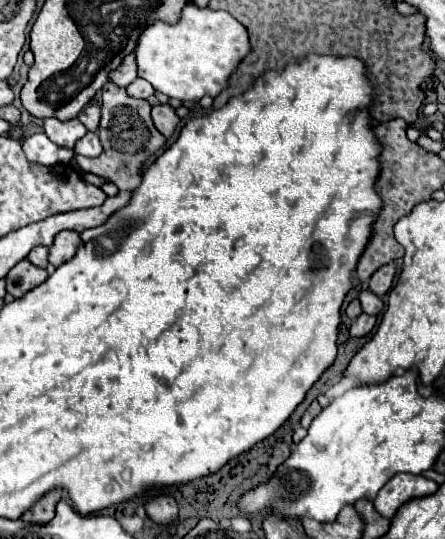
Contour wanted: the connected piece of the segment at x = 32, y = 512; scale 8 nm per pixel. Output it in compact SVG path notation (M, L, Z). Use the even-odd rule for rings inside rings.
M51 489L49 493L45 493L45 495L23 515L23 519L25 519L27 523L47 523L47 521L51 521L51 517L55 515L55 505L57 505L57 501L61 499L61 495L63 495L61 489Z

